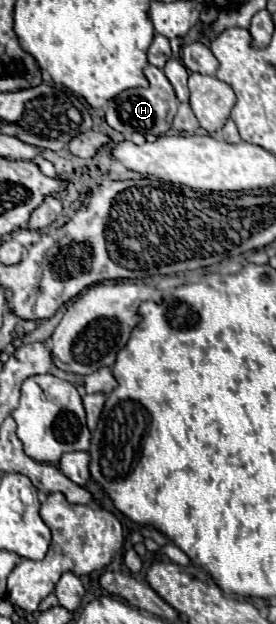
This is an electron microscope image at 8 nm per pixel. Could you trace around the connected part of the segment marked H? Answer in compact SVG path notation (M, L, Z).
M148 65L144 69L148 81L150 81L150 87L148 89L128 89L128 91L122 91L118 97L114 97L108 107L106 107L106 123L120 131L122 135L132 135L132 133L142 133L142 135L166 135L170 131L170 121L168 121L168 113L172 107L178 105L176 101L176 95L174 95L174 89L170 87L170 81L166 79L166 75L162 73L162 69L154 67L154 65Z

